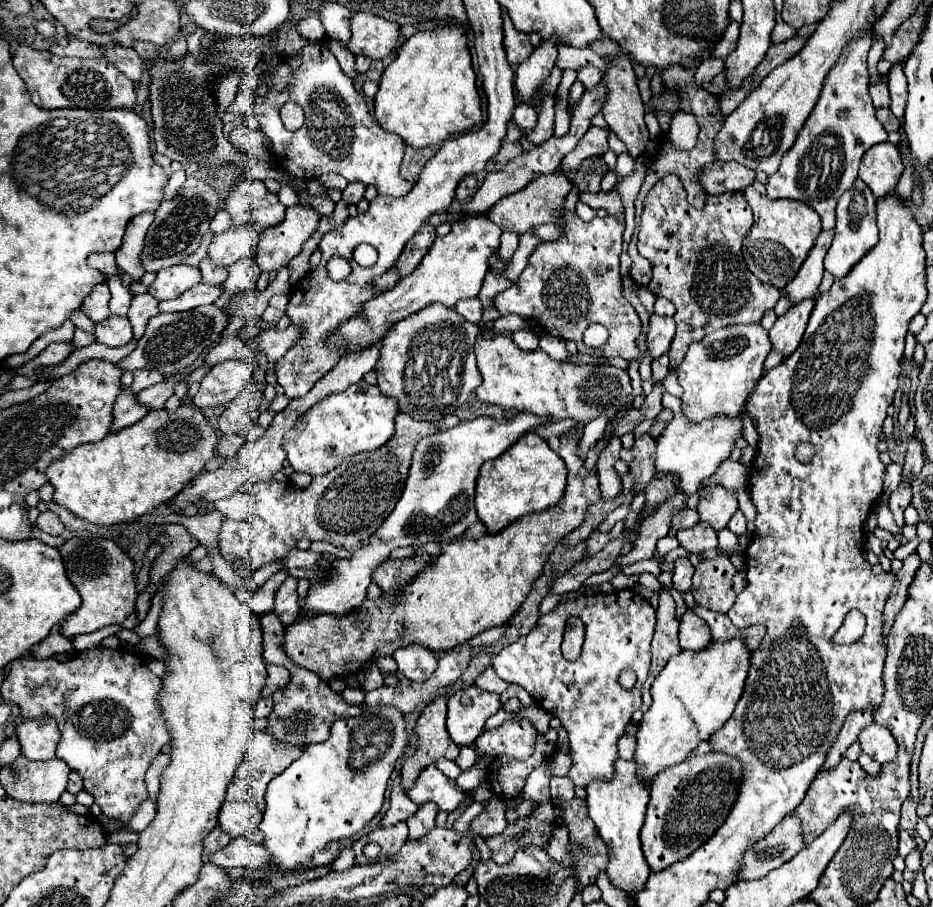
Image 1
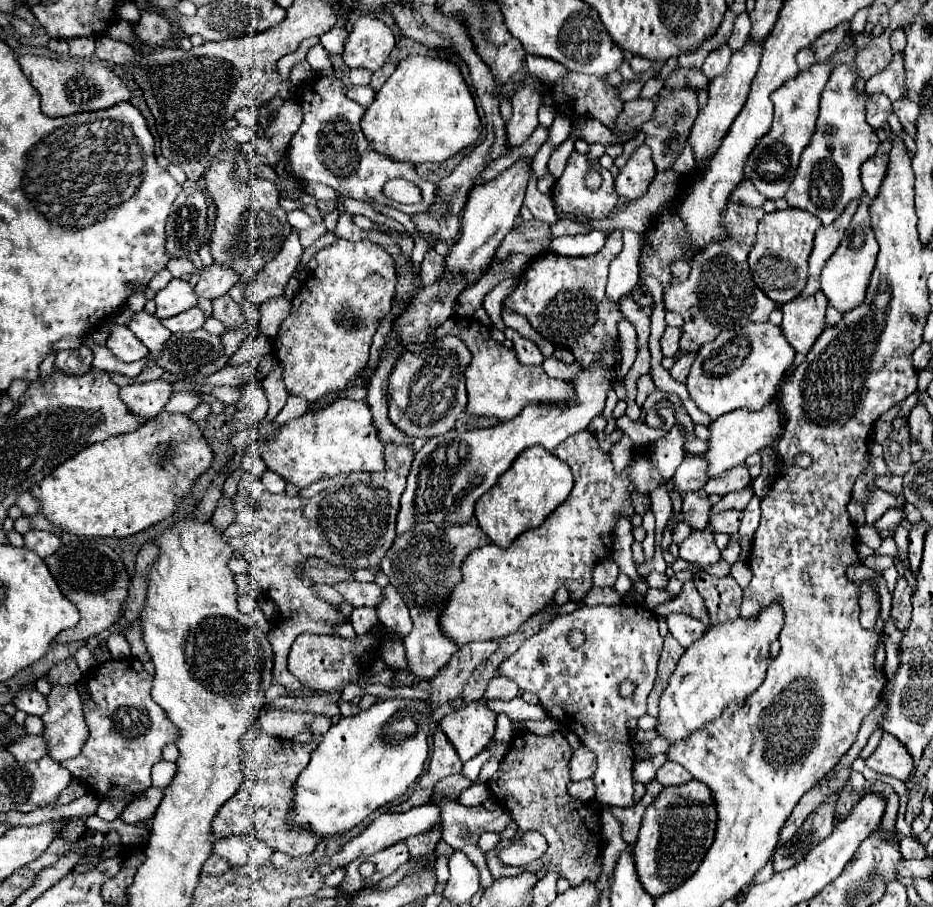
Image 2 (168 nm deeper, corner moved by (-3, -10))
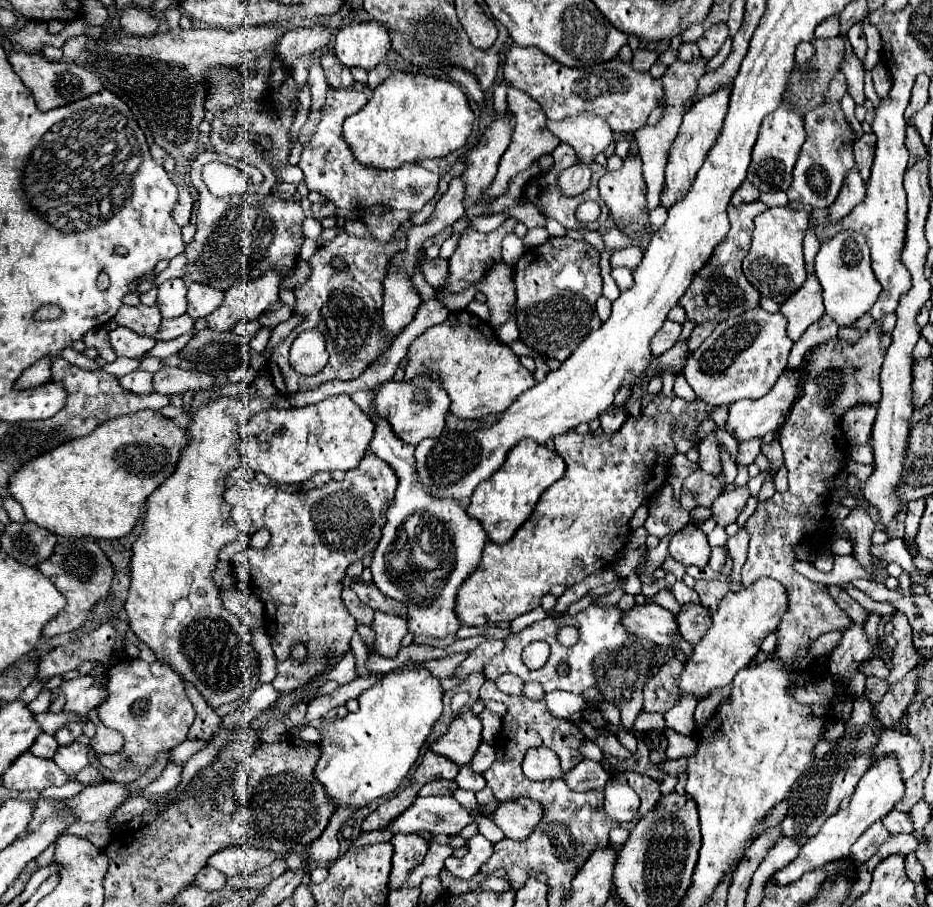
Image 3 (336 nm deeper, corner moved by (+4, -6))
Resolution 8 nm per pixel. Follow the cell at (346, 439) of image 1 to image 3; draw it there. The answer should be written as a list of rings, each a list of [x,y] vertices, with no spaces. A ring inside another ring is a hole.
[[[337,395],[329,397],[321,403],[307,405],[307,407],[291,407],[291,409],[267,409],[263,413],[253,415],[253,419],[243,425],[243,453],[247,457],[249,467],[255,473],[263,473],[269,479],[277,483],[303,483],[311,479],[319,471],[349,471],[359,465],[359,461],[365,457],[365,451],[371,443],[375,425],[369,415],[365,415],[359,405],[353,403],[349,395]]]

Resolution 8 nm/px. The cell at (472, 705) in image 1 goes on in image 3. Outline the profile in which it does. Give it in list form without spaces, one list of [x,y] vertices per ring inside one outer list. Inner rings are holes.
[[[465,709],[453,719],[447,733],[431,745],[431,751],[451,759],[457,765],[467,765],[473,759],[479,745],[481,745],[481,721],[477,715]]]

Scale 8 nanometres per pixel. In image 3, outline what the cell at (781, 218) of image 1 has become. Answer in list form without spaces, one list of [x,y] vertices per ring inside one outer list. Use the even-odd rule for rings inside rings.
[[[769,207],[755,219],[753,245],[743,261],[743,273],[747,281],[761,293],[761,297],[773,299],[783,305],[807,279],[807,269],[803,261],[803,237],[809,225],[807,211],[797,211],[791,207]]]

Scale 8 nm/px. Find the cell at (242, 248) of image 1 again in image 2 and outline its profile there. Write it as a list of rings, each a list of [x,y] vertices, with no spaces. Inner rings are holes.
[[[212,263],[204,269],[198,285],[194,287],[198,297],[206,297],[206,299],[216,299],[222,293],[228,293],[228,289],[238,281],[238,271],[230,269],[226,265],[218,265]]]

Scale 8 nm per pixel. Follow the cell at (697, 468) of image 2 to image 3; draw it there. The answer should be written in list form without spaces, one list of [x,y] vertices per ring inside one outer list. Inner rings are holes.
[[[709,433],[699,443],[699,467],[711,475],[721,473],[721,441],[715,433]]]

